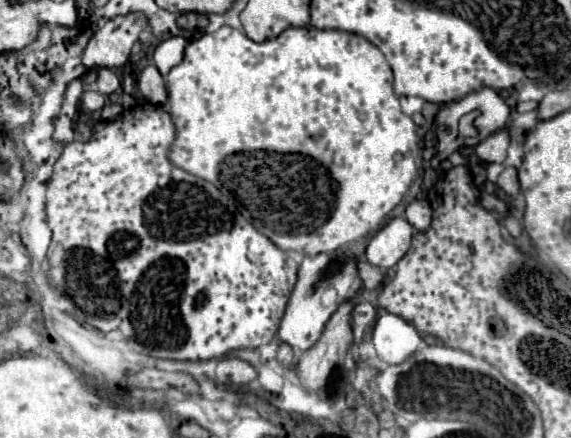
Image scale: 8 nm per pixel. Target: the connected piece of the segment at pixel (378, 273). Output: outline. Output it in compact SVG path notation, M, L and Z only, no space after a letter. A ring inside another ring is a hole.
M360 262L360 264L358 264L358 270L360 270L360 280L362 280L362 284L364 284L366 288L370 288L370 290L378 288L378 286L382 284L382 280L384 280L384 270L374 268L374 266L370 266L368 262Z

